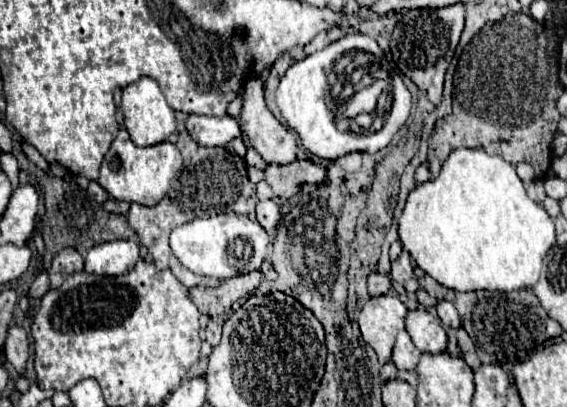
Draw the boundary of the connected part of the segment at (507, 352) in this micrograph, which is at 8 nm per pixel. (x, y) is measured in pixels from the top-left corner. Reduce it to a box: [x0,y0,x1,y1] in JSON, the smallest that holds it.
[415,267,547,367]

